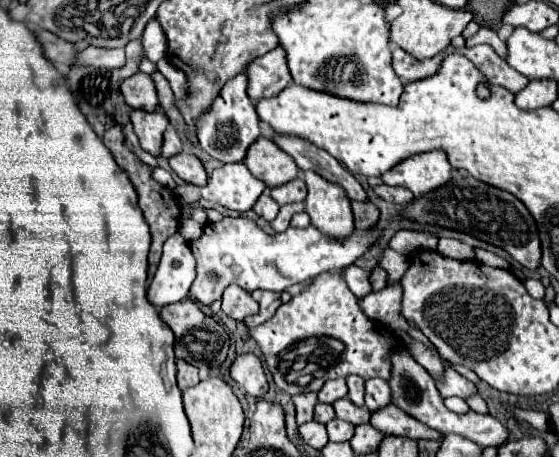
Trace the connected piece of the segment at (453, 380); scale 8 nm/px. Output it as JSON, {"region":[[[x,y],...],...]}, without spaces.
{"region":[[[447,368],[443,372],[443,378],[441,380],[435,380],[435,386],[439,390],[439,394],[443,398],[449,398],[449,396],[459,396],[459,398],[467,398],[471,394],[477,394],[475,390],[475,384],[465,380],[463,376],[459,376],[455,370]]]}

